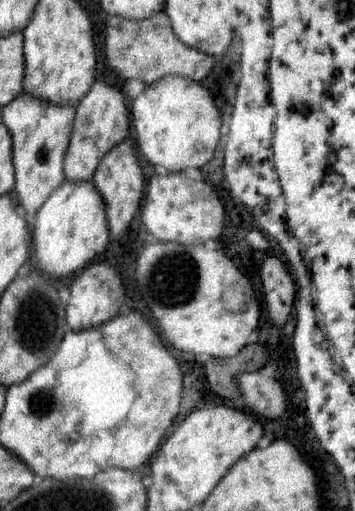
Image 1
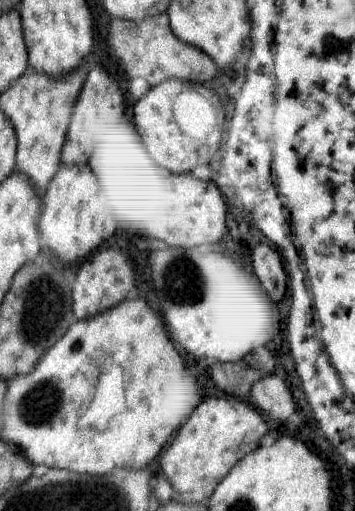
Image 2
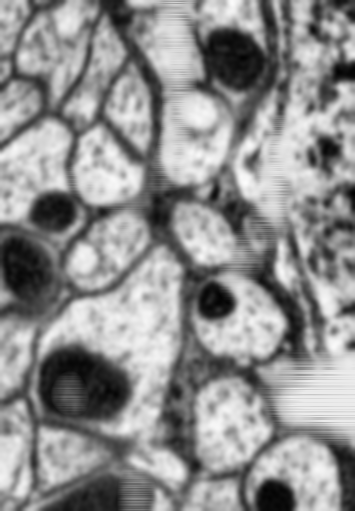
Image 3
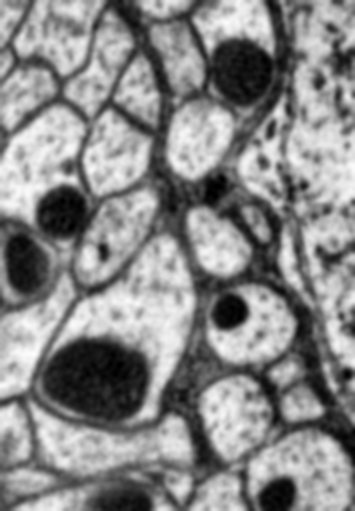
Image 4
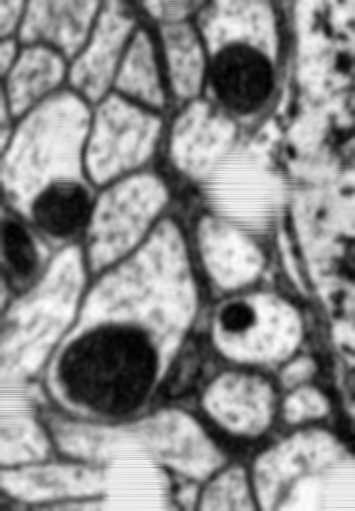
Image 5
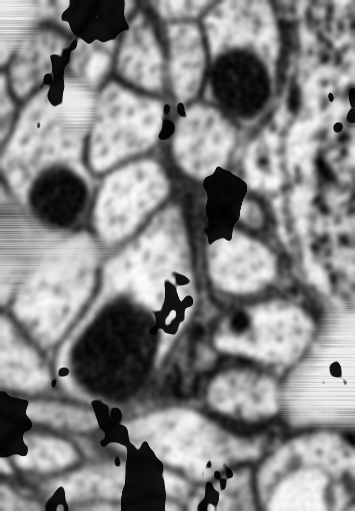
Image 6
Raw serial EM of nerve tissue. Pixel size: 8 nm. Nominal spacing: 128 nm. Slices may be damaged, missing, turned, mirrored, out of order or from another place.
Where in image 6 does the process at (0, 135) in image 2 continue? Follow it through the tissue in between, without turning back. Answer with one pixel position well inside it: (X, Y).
(42, 56)

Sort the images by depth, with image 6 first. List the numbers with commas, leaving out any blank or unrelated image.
6, 5, 4, 3, 2, 1

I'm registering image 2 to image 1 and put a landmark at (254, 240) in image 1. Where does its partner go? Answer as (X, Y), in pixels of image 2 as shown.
(250, 236)

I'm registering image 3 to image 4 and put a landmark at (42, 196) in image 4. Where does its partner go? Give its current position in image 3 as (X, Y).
(34, 193)

